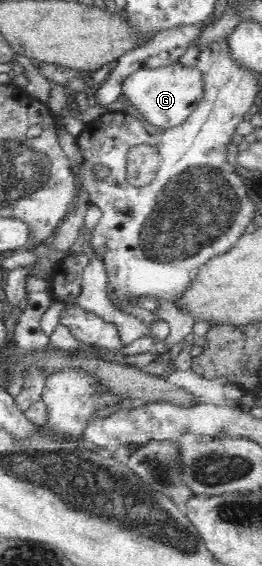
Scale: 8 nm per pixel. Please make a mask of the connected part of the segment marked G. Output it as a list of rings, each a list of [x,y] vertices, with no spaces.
[[[179,63],[165,68],[143,68],[125,78],[121,88],[122,95],[135,105],[143,116],[143,121],[161,130],[183,125],[196,110],[204,94],[200,71],[197,68],[186,68]]]

